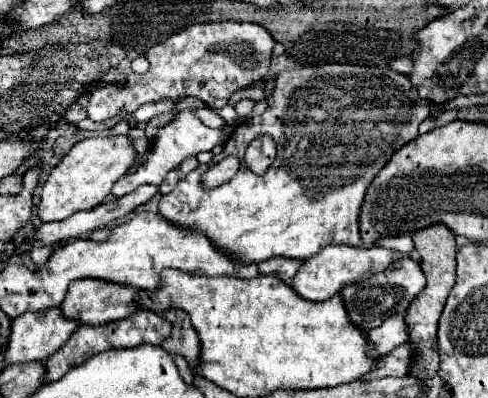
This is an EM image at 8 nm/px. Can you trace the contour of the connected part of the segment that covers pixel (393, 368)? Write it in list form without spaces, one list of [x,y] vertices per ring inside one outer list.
[[[407,342],[399,346],[399,349],[393,349],[389,355],[383,357],[381,365],[371,371],[369,375],[363,377],[363,381],[379,379],[379,377],[404,377],[409,375],[409,369],[412,362],[410,357],[414,348],[411,343]]]

